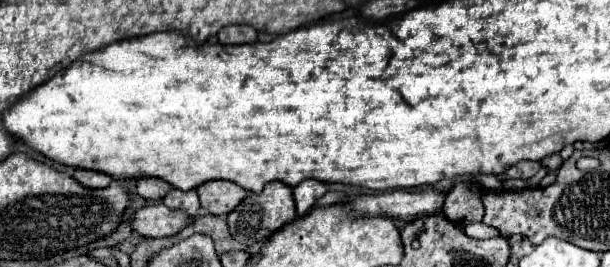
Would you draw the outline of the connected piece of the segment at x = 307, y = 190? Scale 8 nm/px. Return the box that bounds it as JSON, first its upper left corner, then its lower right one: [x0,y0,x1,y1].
[292,180,326,216]

